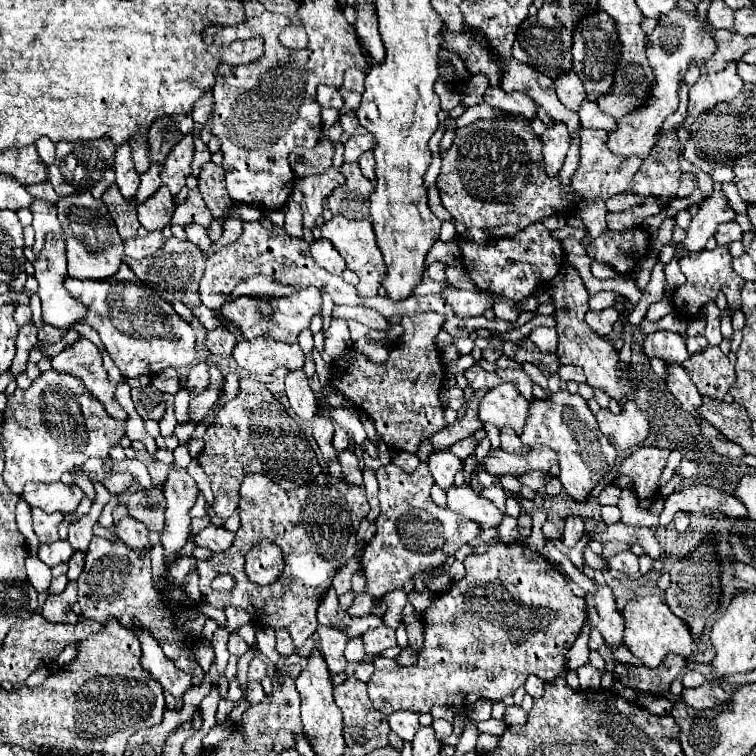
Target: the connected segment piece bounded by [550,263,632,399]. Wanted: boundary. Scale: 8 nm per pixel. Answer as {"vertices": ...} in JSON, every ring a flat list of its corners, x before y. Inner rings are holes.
{"vertices":[[566,263,564,265,564,271,560,271,560,275,556,275,556,279,552,279,550,283,550,293,554,297,554,303,556,303,556,331,558,331,558,355,562,359,562,365,566,363,572,363,572,365,578,365,584,369,586,373,586,381,592,385,592,387,600,387,604,389,612,399,630,399,630,385,628,385,628,379,626,375,622,379,618,379,616,375,616,363,618,363,618,351,614,349,614,345,596,335,584,321,584,313,588,311,588,293,578,277,578,273]]}

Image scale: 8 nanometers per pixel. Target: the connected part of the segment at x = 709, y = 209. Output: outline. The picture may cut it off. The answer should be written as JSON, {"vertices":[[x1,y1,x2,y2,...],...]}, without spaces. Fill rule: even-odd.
{"vertices":[[716,189,708,199,704,199,700,203,698,215,692,217,692,223,686,231,688,235,682,241,684,247,688,249,686,255,702,251,708,237,712,237,716,233,716,225,734,221,734,217,736,217,736,211,728,205,726,193,722,189]]}

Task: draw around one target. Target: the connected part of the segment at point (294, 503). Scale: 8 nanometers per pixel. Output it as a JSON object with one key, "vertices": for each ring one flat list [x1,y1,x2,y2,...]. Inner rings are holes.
{"vertices":[[262,473,246,475,240,487,238,505,242,525,236,531,232,549,214,553,212,559,198,563,200,591,204,599,218,609,234,605,248,611,252,621,258,623,256,627,286,627,294,639,294,647,300,649,318,627,316,607,322,593,332,585,336,571,350,557,354,557,358,549,356,531,360,521,368,515,368,509,370,507,362,485,340,485,340,481,330,473,320,473,316,477,312,475,304,487,290,487,290,491,282,489],[264,539,284,549,284,571,272,585,252,583,244,571,248,551],[224,573,234,579,234,587,226,593,212,591,210,583]]}

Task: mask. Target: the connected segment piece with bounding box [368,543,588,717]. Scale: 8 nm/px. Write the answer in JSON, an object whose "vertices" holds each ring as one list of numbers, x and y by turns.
{"vertices":[[500,543,498,547,490,547,486,553,482,555,470,555,464,559,464,567,466,567,466,575,456,581,446,593,434,597,432,605,424,611,422,615,422,623,424,623,424,649,418,653,418,663,412,667,402,667,400,671,376,671,370,681,368,681,368,693,370,699,374,703,374,707,382,713,382,715,392,715,394,711,414,711,414,713,428,713,434,705,446,705,446,707,454,707,454,709,466,709,468,705,472,705,478,699,490,699,490,701,502,701,504,697,512,695,520,685,524,685,528,675,536,675,542,681,552,681,556,677,560,677,560,673,564,673,568,669,568,659,566,653,570,651,572,643,576,641,582,625,588,621,586,619,586,603,576,597,566,583,566,577,542,555,532,553,526,545,520,543,512,543,512,545,504,545]]}

